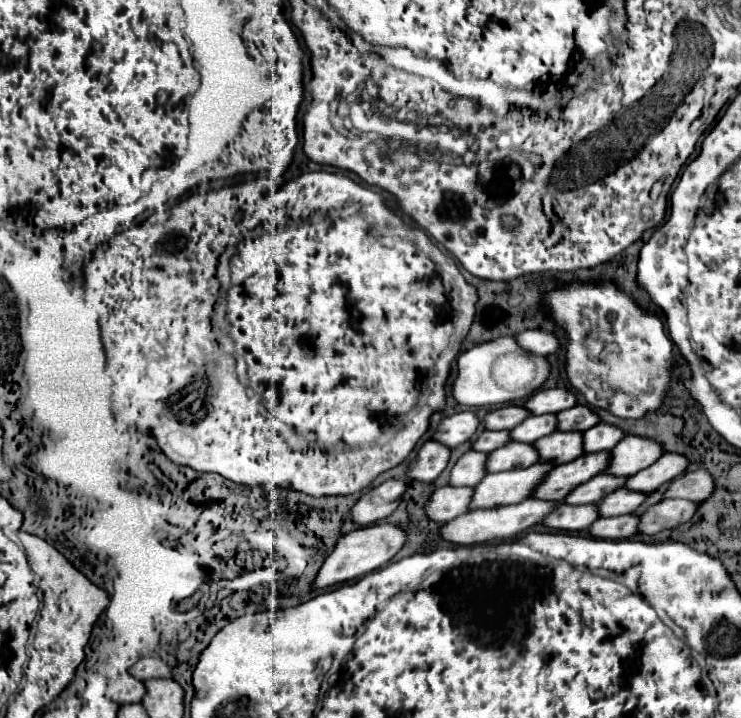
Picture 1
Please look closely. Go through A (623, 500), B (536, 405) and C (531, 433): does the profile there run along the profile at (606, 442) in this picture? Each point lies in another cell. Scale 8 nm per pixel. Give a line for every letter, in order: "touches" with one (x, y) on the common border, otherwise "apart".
A: apart
B: apart
C: apart

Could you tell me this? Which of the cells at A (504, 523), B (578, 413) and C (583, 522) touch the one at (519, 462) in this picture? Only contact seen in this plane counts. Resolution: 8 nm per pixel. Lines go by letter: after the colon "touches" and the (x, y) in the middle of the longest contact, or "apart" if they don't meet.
A: apart
B: apart
C: apart

